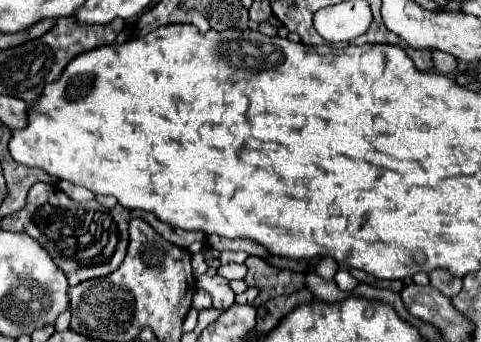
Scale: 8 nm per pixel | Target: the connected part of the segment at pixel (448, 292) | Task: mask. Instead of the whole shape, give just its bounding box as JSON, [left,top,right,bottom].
[429,270,461,298]

